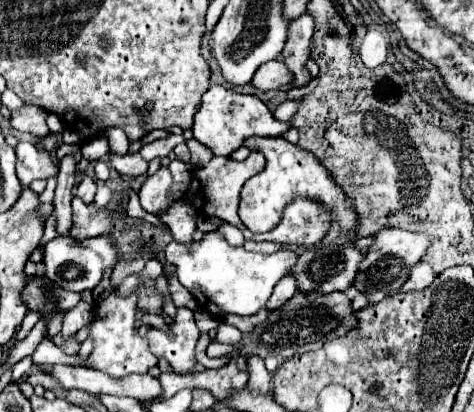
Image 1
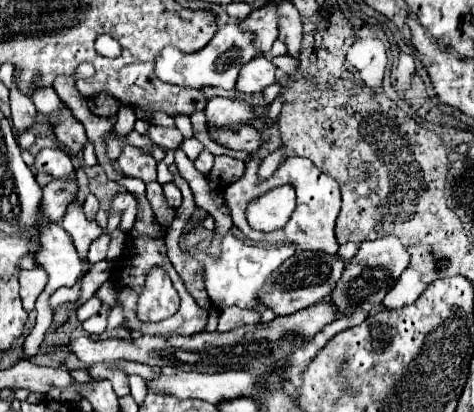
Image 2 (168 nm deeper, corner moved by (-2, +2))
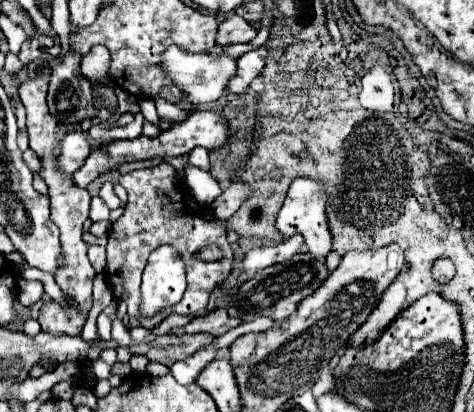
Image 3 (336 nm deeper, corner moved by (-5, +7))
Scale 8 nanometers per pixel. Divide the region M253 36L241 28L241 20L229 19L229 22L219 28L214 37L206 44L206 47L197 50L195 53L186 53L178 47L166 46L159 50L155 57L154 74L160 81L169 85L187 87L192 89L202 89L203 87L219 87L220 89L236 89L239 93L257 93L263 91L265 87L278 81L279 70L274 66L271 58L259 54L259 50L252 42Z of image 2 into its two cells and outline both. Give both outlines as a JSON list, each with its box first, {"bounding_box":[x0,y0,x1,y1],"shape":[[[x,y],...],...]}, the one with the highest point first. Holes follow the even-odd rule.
[{"bounding_box":[154,18,259,90],"shape":[[[230,18],[229,22],[214,34],[206,47],[197,50],[195,53],[186,53],[173,46],[166,46],[159,50],[154,62],[155,77],[169,85],[196,90],[203,87],[232,90],[235,88],[242,65],[250,62],[252,58],[259,54],[259,50],[254,46],[252,39],[252,34],[241,28],[241,20]]]},{"bounding_box":[235,54,278,94],"shape":[[[257,54],[250,62],[242,65],[235,89],[241,94],[263,91],[265,87],[278,81],[278,72],[270,57]]]}]

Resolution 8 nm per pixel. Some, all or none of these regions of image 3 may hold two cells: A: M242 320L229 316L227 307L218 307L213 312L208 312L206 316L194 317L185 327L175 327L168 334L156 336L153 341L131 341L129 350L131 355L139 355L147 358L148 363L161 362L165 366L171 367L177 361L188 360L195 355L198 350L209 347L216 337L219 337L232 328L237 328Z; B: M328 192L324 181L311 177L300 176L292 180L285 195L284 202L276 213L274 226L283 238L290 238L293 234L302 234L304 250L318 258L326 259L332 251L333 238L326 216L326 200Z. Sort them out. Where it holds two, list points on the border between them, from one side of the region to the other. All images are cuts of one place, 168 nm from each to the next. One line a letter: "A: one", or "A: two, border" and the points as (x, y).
A: two, border (170, 332), (190, 333), (207, 331), (216, 336)
B: one

